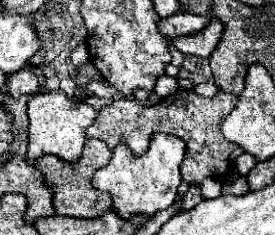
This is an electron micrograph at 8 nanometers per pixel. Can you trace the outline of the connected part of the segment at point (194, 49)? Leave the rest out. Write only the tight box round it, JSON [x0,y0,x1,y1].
[172,19,222,57]

